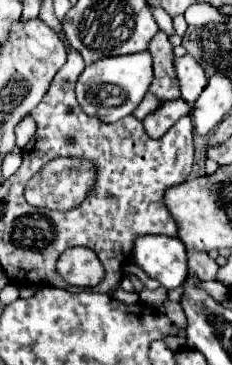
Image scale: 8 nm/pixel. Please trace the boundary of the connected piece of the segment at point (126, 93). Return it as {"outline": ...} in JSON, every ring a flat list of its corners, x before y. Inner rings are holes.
{"outline":[[145,50,139,54,115,56,115,58,93,62,79,76,75,94,77,94,79,106,87,116,95,116,103,122,117,122,129,116,139,106,151,82,153,82,153,62,151,62,151,54]]}

